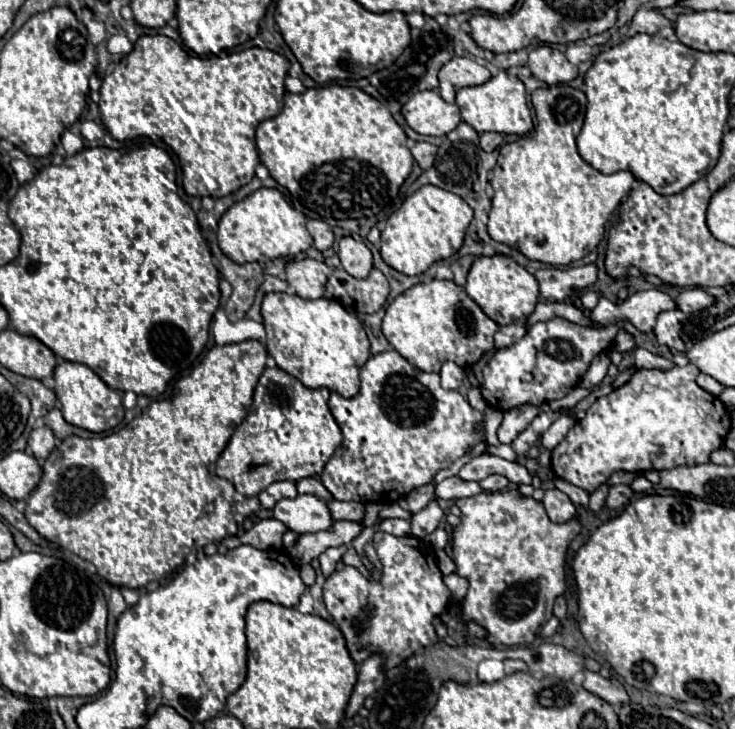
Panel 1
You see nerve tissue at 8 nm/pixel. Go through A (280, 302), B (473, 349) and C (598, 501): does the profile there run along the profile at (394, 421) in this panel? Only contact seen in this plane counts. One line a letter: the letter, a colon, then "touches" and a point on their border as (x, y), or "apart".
A: touches (359, 383)
B: touches (411, 363)
C: apart

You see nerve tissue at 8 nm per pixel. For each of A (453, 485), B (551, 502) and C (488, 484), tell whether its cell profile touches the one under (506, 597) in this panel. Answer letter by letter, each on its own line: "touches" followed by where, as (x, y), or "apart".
A: touches (467, 497)
B: touches (551, 519)
C: touches (496, 491)

